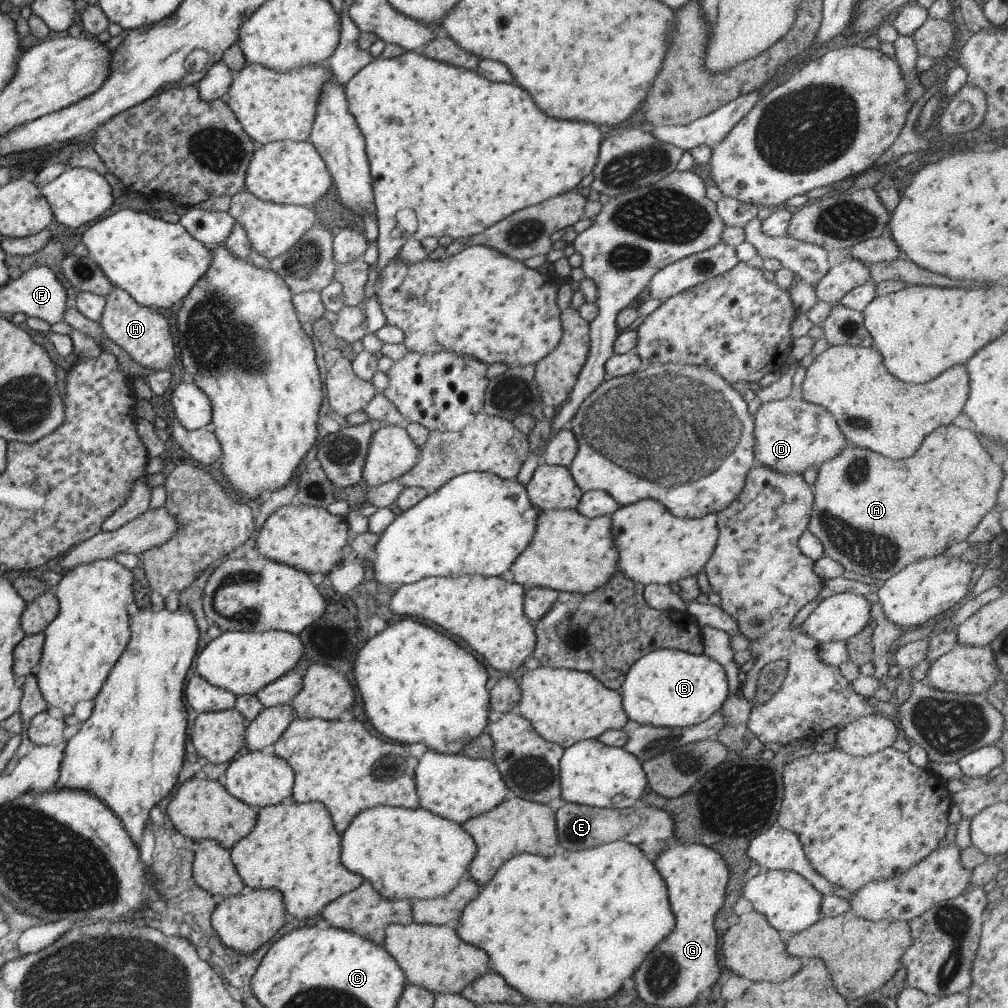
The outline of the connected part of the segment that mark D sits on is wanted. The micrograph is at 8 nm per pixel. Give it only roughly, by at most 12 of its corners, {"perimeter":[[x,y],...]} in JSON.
{"perimeter":[[802,398],[761,403],[756,464],[817,470],[846,446],[834,416]]}

